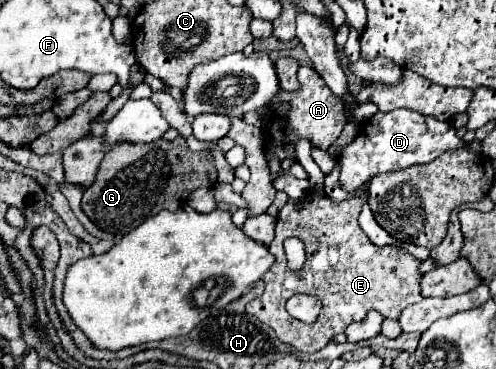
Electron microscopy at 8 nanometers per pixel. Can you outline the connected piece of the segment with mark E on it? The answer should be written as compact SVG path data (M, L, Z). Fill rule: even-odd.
M311 191L299 201L299 211L295 211L295 201L291 199L281 209L275 225L275 239L269 245L269 253L275 257L271 267L275 277L265 285L263 295L249 301L245 307L249 315L255 315L261 323L267 323L279 335L279 341L293 345L303 353L315 353L323 349L333 335L343 333L343 329L351 323L365 319L371 309L379 311L383 317L399 319L399 311L403 311L403 307L423 299L419 295L419 261L397 247L373 245L361 231L357 217L365 201L367 199L361 197L349 197L335 203L329 197L319 197ZM287 237L301 239L307 253L303 267L295 275L287 267L283 253L283 241ZM295 293L313 293L323 301L321 315L315 323L307 325L287 315L285 301Z

